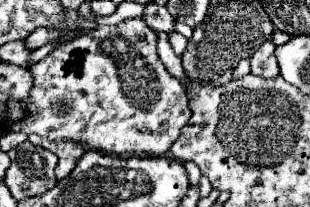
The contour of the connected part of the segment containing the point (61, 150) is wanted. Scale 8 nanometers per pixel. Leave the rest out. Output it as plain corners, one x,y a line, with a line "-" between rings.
30,134
28,140
32,144
38,144
50,152
54,152
58,156
58,168
56,168
56,180
66,180
72,170
76,168
76,162
80,160
80,156
86,152
82,144
72,144
68,140
62,140
62,142
50,142
50,140
44,140
42,136
36,136
36,134

